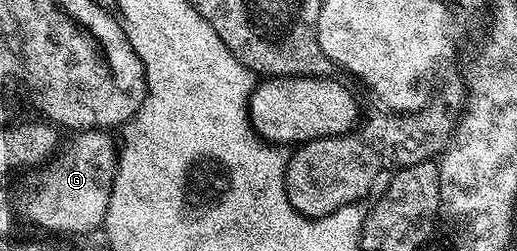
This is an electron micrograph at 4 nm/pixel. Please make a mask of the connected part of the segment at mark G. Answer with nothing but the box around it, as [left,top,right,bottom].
[17,128,118,235]

